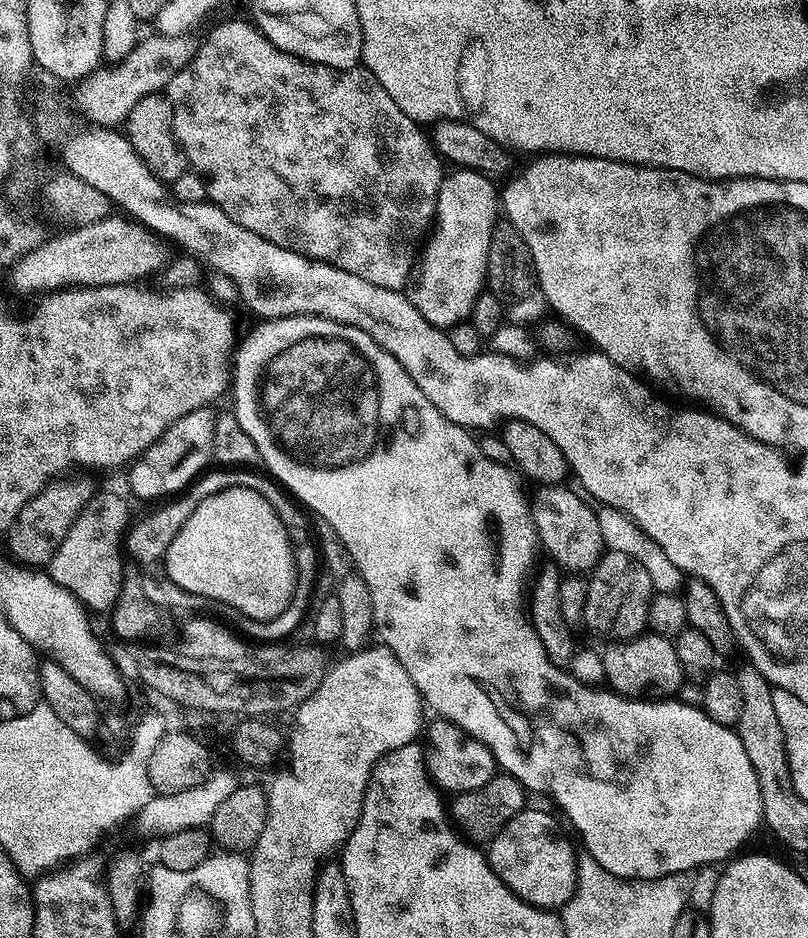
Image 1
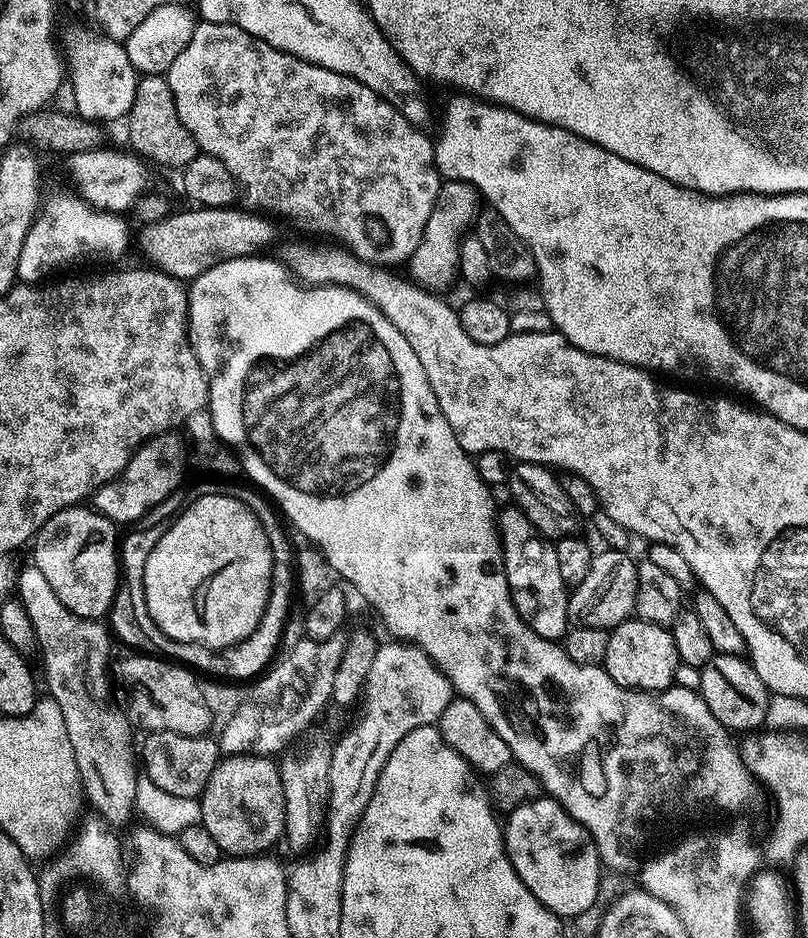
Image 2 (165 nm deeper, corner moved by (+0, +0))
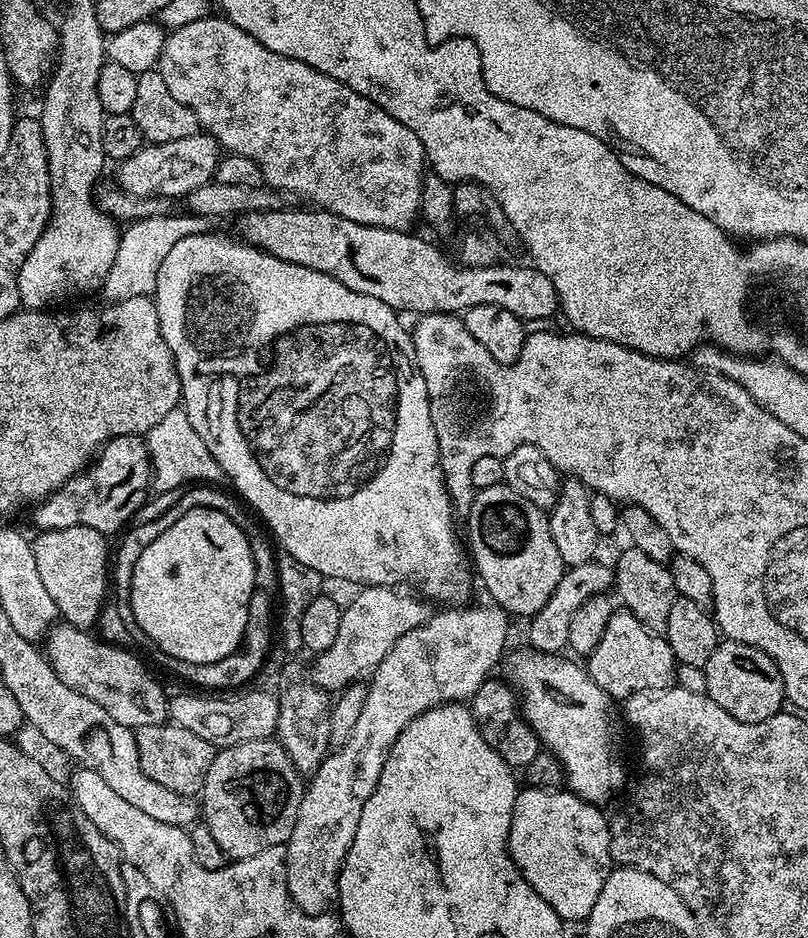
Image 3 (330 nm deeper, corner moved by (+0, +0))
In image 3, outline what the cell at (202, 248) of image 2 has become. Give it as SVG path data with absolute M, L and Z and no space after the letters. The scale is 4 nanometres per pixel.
M285 206L282 209L265 212L245 212L238 220L241 232L239 235L243 243L251 244L262 252L269 252L279 260L306 266L310 270L318 270L342 282L342 286L358 294L366 294L370 298L378 298L378 302L386 302L386 306L390 306L397 314L405 314L404 312L462 314L466 309L474 306L502 306L502 310L510 310L510 314L529 322L534 319L552 318L560 312L560 299L558 290L554 290L554 282L550 282L550 278L546 278L542 270L527 263L524 265L497 262L481 268L461 266L455 259L447 260L430 241L423 240L420 236L411 236L413 234L411 231L366 226L358 222L350 222L350 218L342 218L333 212L309 210L304 206L296 207L300 208Z

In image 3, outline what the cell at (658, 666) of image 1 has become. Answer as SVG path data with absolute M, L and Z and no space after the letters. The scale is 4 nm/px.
M626 610L613 611L610 623L602 633L598 650L586 657L590 678L606 690L606 694L623 702L638 690L662 690L673 687L676 679L676 656L670 650L667 640L659 632L651 632L634 614Z

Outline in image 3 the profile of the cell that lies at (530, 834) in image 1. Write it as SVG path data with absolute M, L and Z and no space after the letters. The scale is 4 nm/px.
M531 786L517 791L516 801L512 807L512 821L508 835L508 852L516 869L526 878L526 882L555 910L560 919L587 921L594 902L598 902L598 894L602 894L602 886L606 882L613 867L610 854L610 820L603 816L597 805L586 802L570 790L554 788L533 788Z

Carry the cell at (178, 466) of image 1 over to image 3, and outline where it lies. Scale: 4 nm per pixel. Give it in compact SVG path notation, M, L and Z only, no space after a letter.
M115 436L100 449L95 461L84 471L35 505L33 512L36 513L32 520L37 524L37 529L45 532L66 530L66 526L90 526L105 534L119 533L143 506L151 483L152 463L145 437Z

